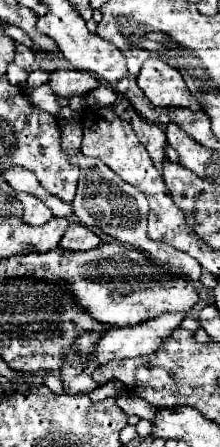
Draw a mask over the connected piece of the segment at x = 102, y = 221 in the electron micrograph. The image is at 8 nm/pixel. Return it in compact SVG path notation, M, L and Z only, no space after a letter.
M76 118L68 120L68 124L62 130L62 148L66 148L66 154L70 156L70 160L76 166L80 166L80 170L84 172L84 174L80 174L76 198L72 202L74 214L78 216L78 220L84 226L94 226L94 228L102 230L104 234L116 238L122 244L132 244L138 250L146 250L146 252L154 254L160 264L168 264L172 268L178 268L192 282L198 282L202 268L198 266L198 262L194 262L194 258L190 258L188 254L184 254L180 250L174 250L172 246L166 246L162 242L150 242L150 238L146 236L146 216L148 216L148 210L150 210L148 202L146 202L146 196L140 190L136 190L134 186L126 184L122 178L118 178L108 166L104 166L100 162L100 158L76 156L80 144L82 144L82 122L76 120Z

